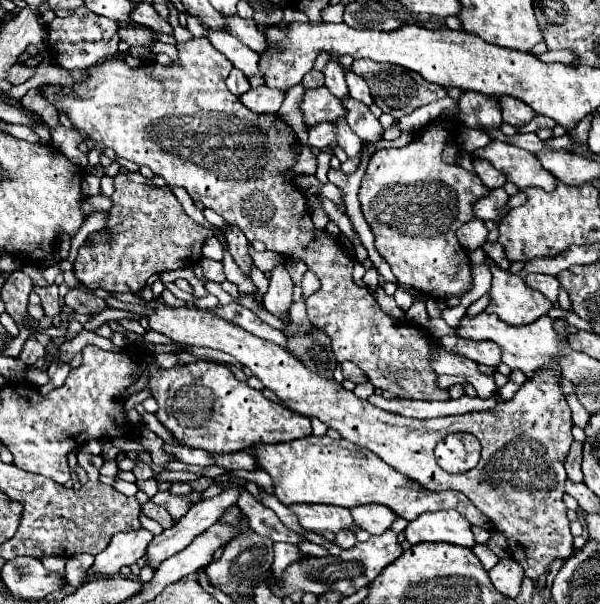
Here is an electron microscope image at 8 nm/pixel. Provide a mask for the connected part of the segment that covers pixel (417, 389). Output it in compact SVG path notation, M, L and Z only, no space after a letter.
M193 38L189 42L177 42L177 50L179 50L179 60L173 62L171 66L161 66L157 62L147 62L143 64L141 68L133 70L129 68L123 60L103 60L101 64L97 66L91 66L87 70L87 76L83 80L79 80L77 84L71 84L71 86L59 86L59 84L45 84L39 88L41 96L47 98L59 112L65 112L69 116L69 120L73 122L73 126L77 130L81 130L85 136L89 136L91 140L95 140L99 146L107 146L107 148L113 148L117 156L123 156L135 164L147 164L155 174L163 176L167 186L169 188L175 188L175 186L181 186L189 192L189 196L195 200L195 202L201 202L205 208L211 208L215 210L225 222L229 224L237 224L239 228L243 228L247 240L261 240L267 250L275 250L275 252L281 252L283 256L287 258L301 258L307 262L309 270L315 272L321 280L321 288L307 298L307 314L309 314L309 320L311 324L319 324L319 328L323 328L329 336L331 336L331 342L333 342L333 352L335 352L335 358L337 362L345 362L345 360L351 360L353 364L357 364L365 376L369 378L369 382L375 386L375 388L381 388L381 390L389 390L393 392L397 398L411 398L411 400L425 400L425 401L445 401L450 399L450 395L447 389L441 389L439 386L435 386L435 370L431 368L431 340L433 336L425 330L425 328L419 328L419 326L413 326L407 322L407 326L397 326L377 304L377 300L373 298L373 294L367 290L367 288L361 288L361 286L355 286L351 274L353 274L353 260L349 256L345 256L339 246L337 246L337 240L327 232L327 230L317 230L315 224L311 222L311 214L307 210L307 202L305 202L305 196L303 192L297 192L297 184L295 184L295 178L293 180L285 180L285 170L291 168L295 162L297 162L297 152L295 152L295 142L297 142L297 134L285 126L277 116L257 116L253 112L247 112L247 108L243 108L243 104L239 102L237 96L233 96L227 86L225 86L225 78L229 76L229 62L227 60L215 60L215 56L223 56L219 50L211 48L211 44L205 40L205 38Z

